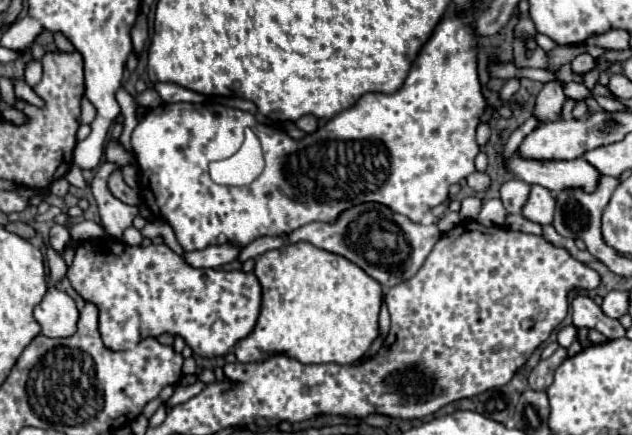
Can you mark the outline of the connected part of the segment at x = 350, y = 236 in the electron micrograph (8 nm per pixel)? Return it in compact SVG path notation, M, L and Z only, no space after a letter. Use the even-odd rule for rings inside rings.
M363 203L345 211L335 223L307 223L287 235L287 243L307 241L319 249L331 251L335 255L343 255L345 259L359 265L367 275L379 281L385 289L413 277L427 255L431 253L433 245L437 243L441 231L435 223L419 225L409 221L405 215L391 211L379 203Z

